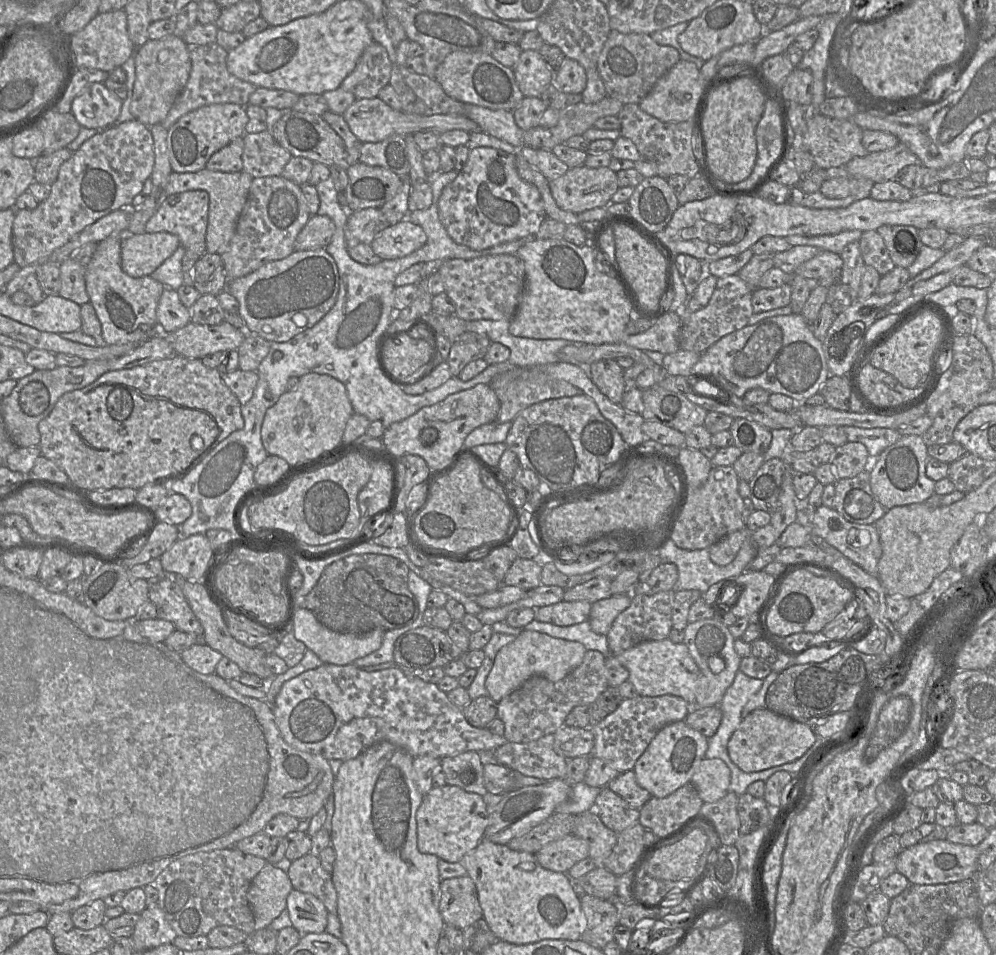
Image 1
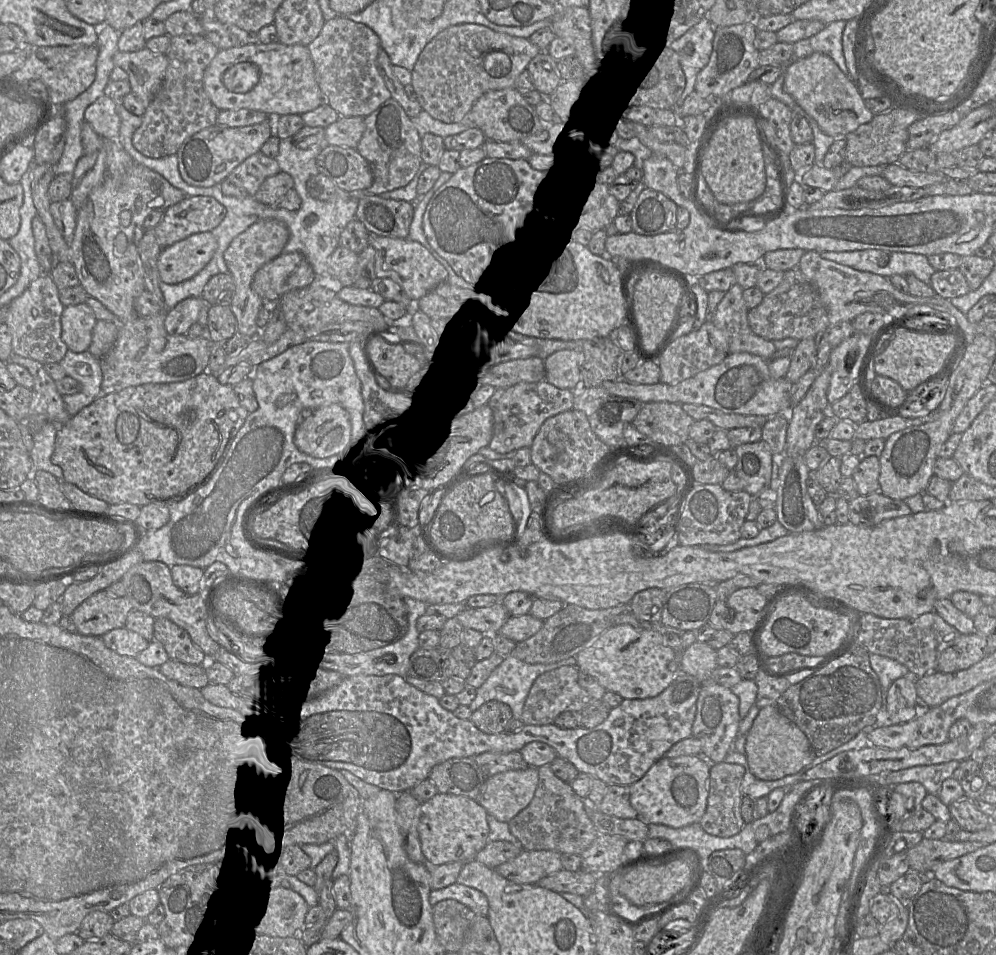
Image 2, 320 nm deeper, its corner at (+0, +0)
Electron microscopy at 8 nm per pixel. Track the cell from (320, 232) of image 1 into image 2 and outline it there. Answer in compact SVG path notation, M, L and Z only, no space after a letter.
M299 252L281 253L263 267L252 280L252 289L268 304L276 304L289 291L307 287L316 281L316 274L305 256Z

